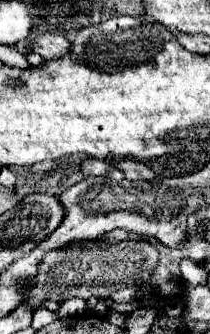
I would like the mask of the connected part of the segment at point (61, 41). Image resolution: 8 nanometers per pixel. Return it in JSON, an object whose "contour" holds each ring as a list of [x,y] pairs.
{"contour":[[[48,30],[42,36],[36,36],[32,40],[32,52],[40,54],[42,58],[60,58],[68,54],[70,48],[72,48],[72,42],[56,30]]]}

